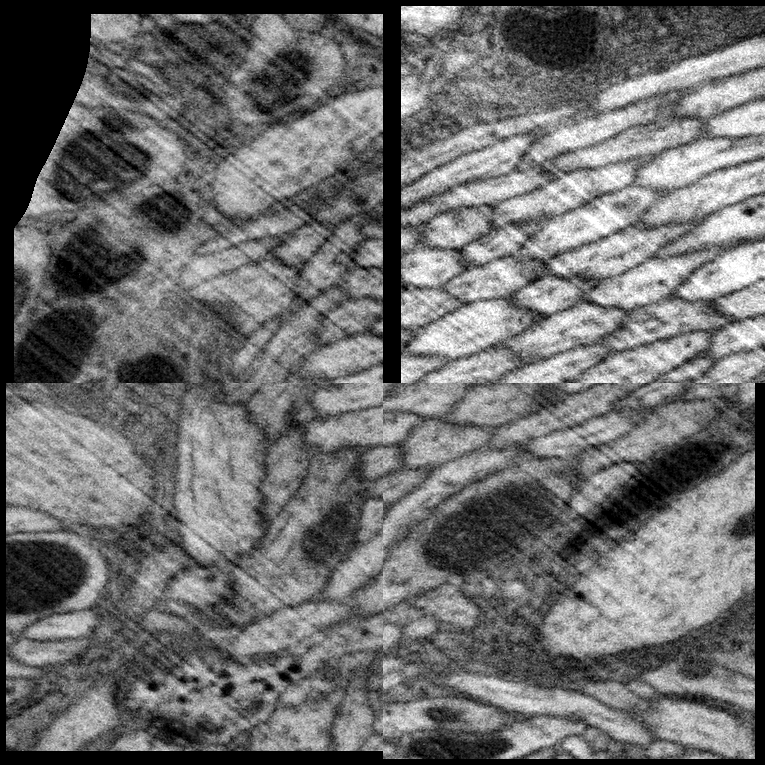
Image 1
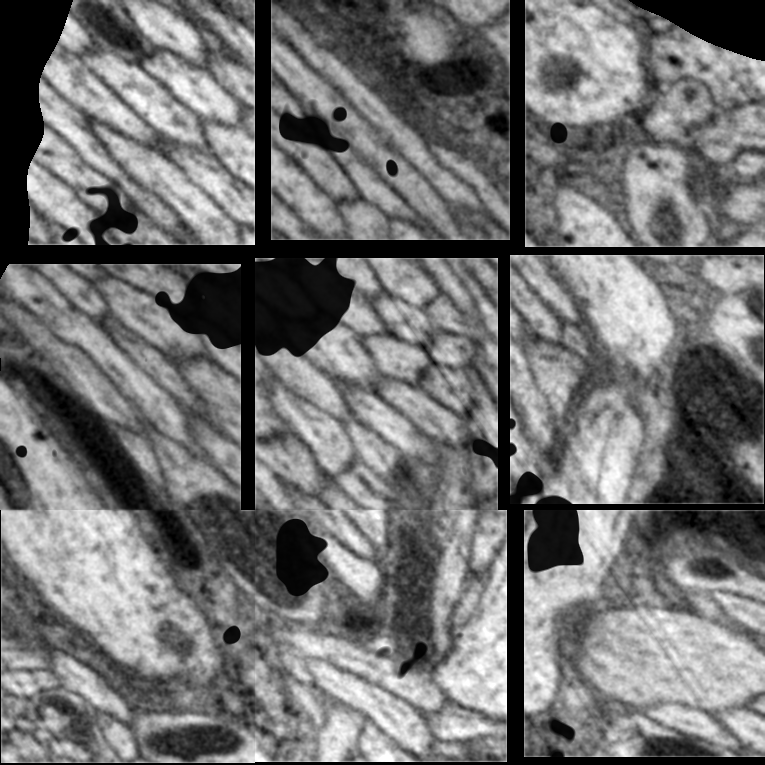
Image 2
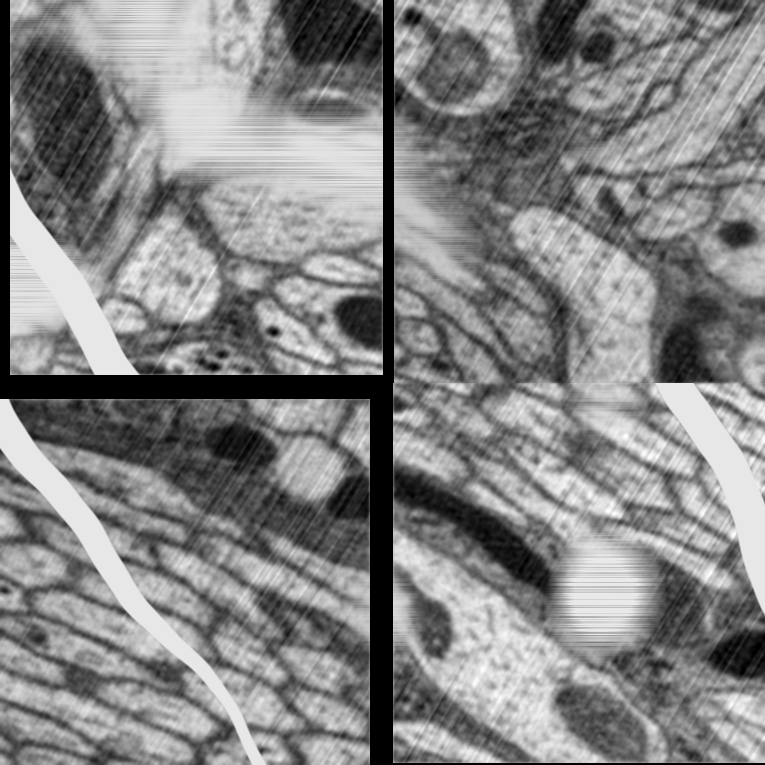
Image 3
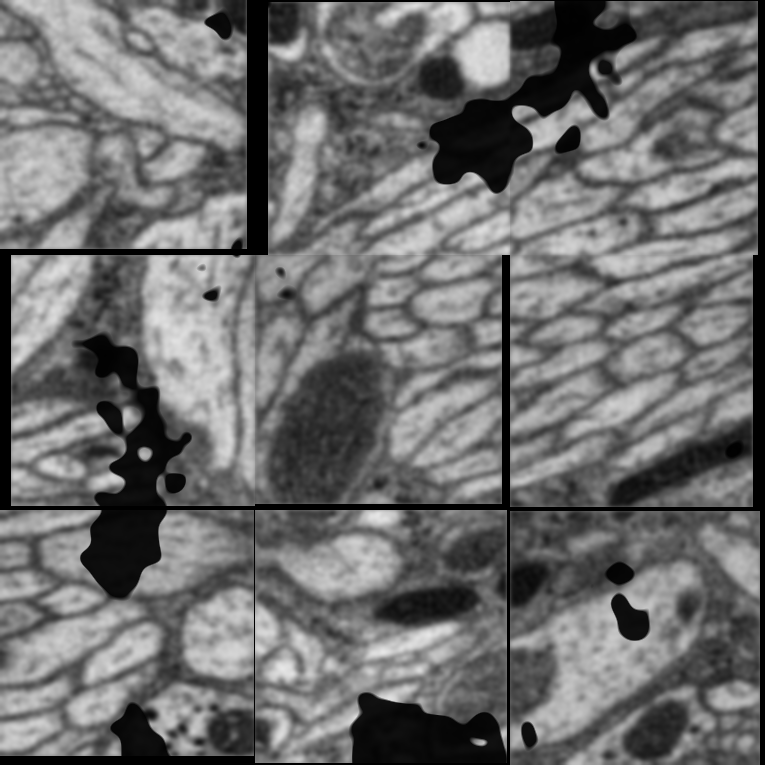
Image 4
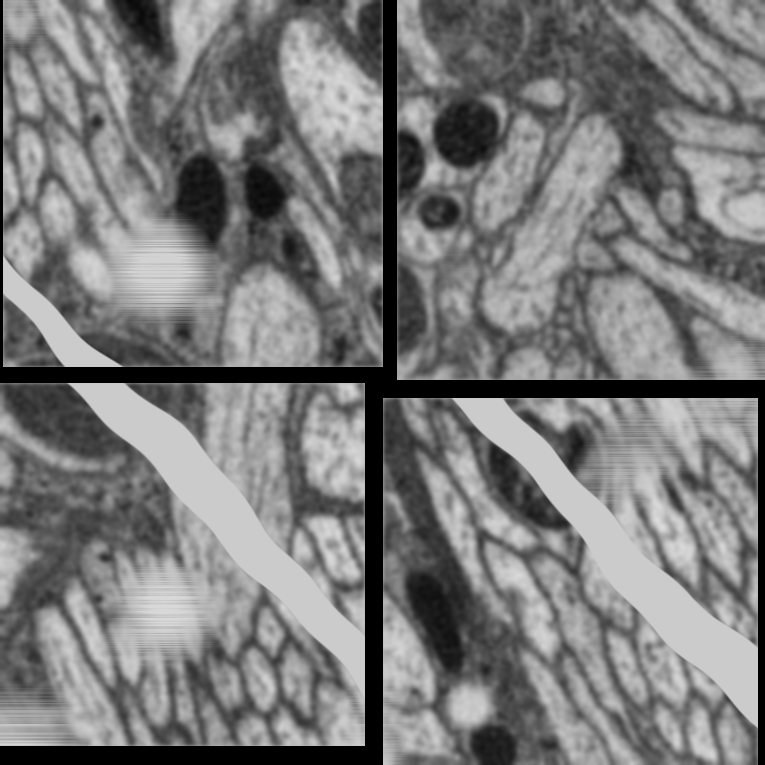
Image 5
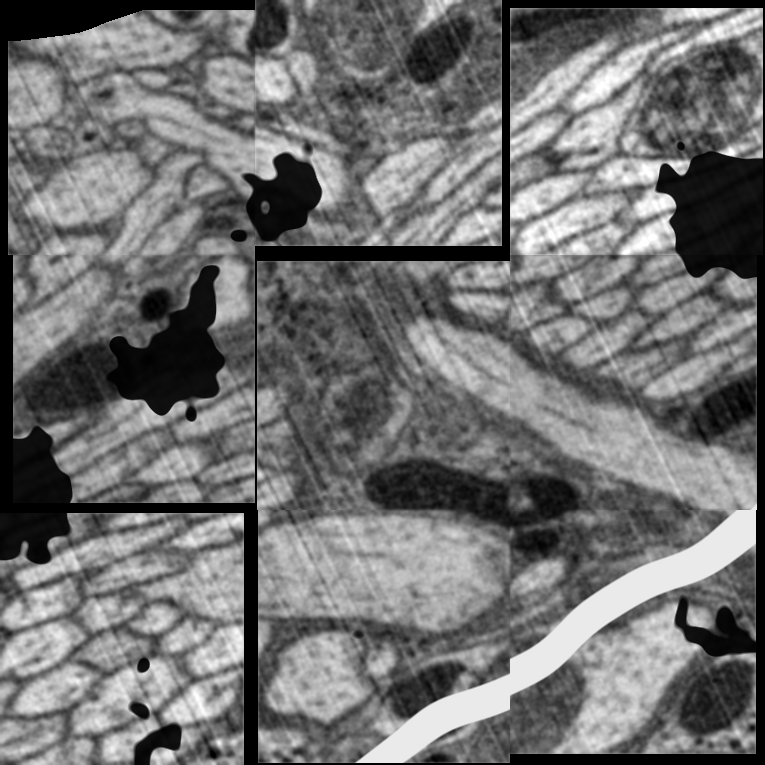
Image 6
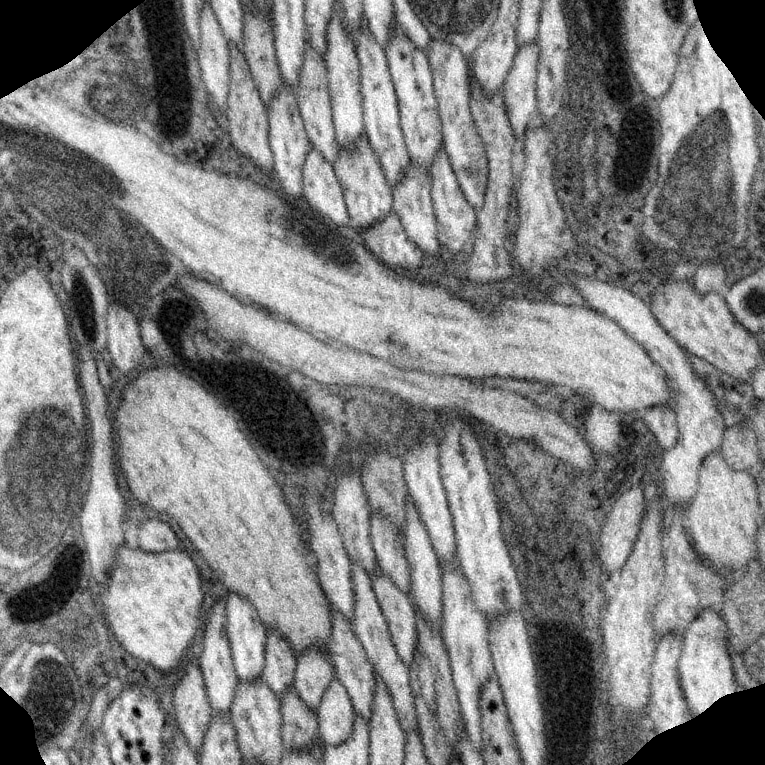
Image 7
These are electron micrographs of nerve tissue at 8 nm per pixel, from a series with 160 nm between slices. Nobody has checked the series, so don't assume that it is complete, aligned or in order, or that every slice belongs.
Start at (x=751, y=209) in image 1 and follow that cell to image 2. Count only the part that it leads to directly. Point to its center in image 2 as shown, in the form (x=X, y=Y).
(x=64, y=72)

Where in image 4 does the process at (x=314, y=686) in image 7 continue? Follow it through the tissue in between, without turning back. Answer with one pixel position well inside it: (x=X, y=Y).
(x=68, y=599)

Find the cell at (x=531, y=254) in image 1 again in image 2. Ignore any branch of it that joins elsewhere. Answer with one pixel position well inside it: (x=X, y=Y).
(x=247, y=159)

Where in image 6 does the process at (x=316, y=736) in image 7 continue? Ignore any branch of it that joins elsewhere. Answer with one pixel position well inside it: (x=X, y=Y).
(x=106, y=652)

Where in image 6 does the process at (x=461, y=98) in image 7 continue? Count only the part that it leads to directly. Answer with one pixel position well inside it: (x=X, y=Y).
(x=534, y=200)

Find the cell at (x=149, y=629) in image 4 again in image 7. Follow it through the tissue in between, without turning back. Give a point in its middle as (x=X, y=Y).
(x=246, y=635)

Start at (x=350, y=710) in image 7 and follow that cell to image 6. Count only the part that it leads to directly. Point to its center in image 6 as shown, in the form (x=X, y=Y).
(x=97, y=615)

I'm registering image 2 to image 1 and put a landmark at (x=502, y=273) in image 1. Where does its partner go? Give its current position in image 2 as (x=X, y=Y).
(x=362, y=319)

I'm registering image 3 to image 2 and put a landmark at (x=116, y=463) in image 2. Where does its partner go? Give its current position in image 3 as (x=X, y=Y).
(x=508, y=547)

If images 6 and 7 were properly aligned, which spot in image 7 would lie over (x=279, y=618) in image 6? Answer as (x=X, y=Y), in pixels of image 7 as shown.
(x=249, y=617)

